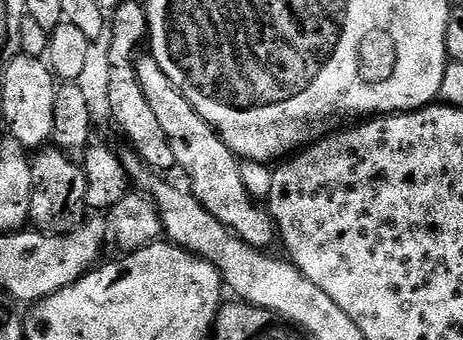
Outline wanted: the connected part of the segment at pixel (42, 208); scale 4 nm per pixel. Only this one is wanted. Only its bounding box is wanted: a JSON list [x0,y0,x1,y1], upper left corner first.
[30,146,89,234]

